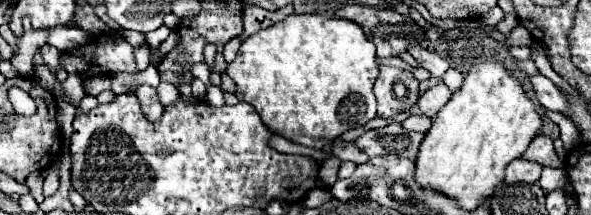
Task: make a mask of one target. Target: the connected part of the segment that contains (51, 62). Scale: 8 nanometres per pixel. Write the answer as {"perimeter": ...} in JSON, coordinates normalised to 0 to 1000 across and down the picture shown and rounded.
{"perimeter":[[[74,209],[74,219],[68,228],[68,256],[71,256],[71,274],[74,274],[74,293],[78,293],[81,312],[98,312],[98,284],[102,284],[102,237],[98,237],[95,219]]]}

